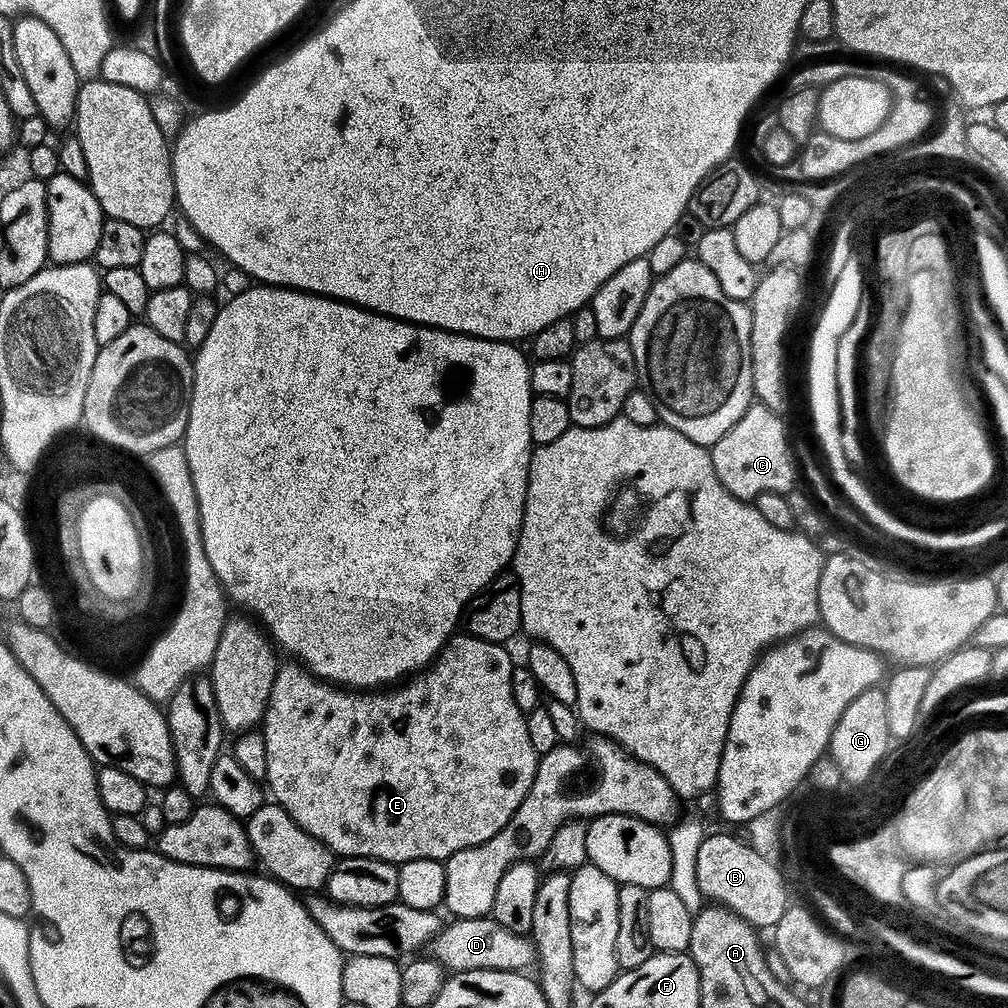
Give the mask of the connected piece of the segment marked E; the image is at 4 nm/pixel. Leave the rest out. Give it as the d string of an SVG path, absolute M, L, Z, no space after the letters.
M456 634L427 670L421 670L405 679L399 687L392 686L387 690L349 690L343 686L329 684L296 662L288 662L292 664L286 665L285 668L284 665L277 667L268 708L264 711L262 721L266 742L266 788L271 799L280 804L286 814L290 814L290 818L299 828L321 840L333 854L373 856L375 860L387 860L389 864L397 866L405 860L444 862L458 850L478 846L494 838L494 834L498 834L498 830L502 830L502 826L510 822L514 810L522 806L534 782L538 759L530 744L527 715L520 712L518 706L514 706L514 694L510 690L510 674L514 661L508 650L505 645L486 642L477 636Z

